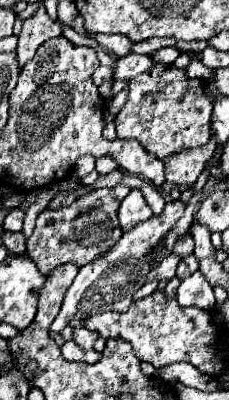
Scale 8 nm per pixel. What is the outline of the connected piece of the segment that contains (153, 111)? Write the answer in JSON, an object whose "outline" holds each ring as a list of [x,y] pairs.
{"outline":[[[153,62],[151,70],[129,80],[129,100],[115,118],[117,138],[135,138],[137,142],[141,142],[141,146],[149,154],[157,156],[159,160],[165,160],[165,158],[181,152],[181,150],[197,148],[197,146],[203,146],[209,142],[209,138],[211,138],[211,128],[209,128],[211,106],[213,104],[203,94],[203,82],[199,78],[189,78],[187,70],[173,68],[173,64]]]}

